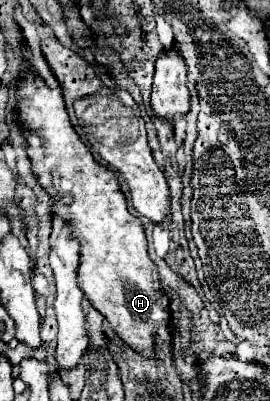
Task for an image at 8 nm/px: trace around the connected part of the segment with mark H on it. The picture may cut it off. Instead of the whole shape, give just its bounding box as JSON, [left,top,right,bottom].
[18,67,170,357]

